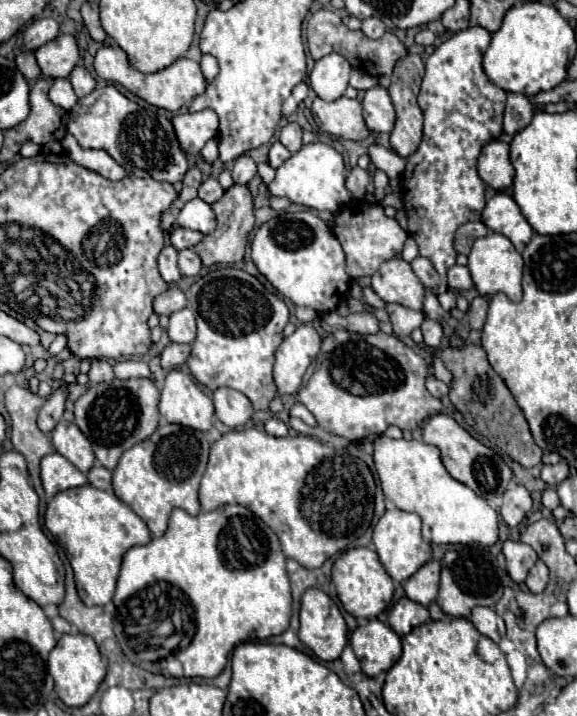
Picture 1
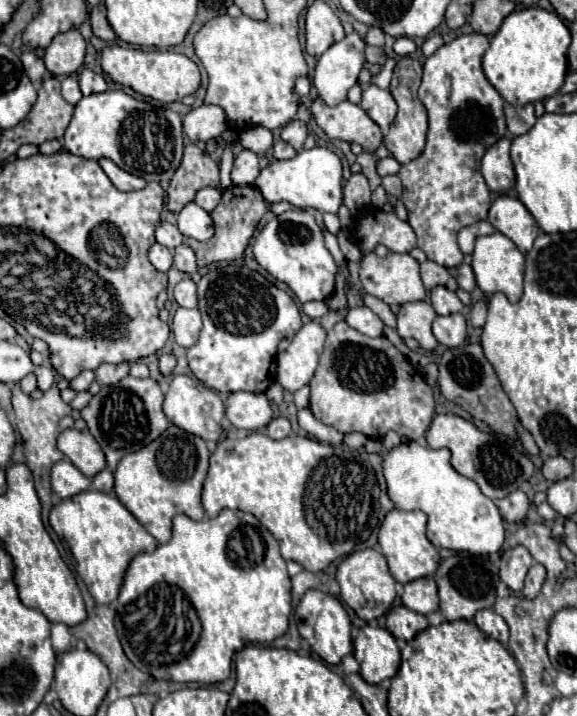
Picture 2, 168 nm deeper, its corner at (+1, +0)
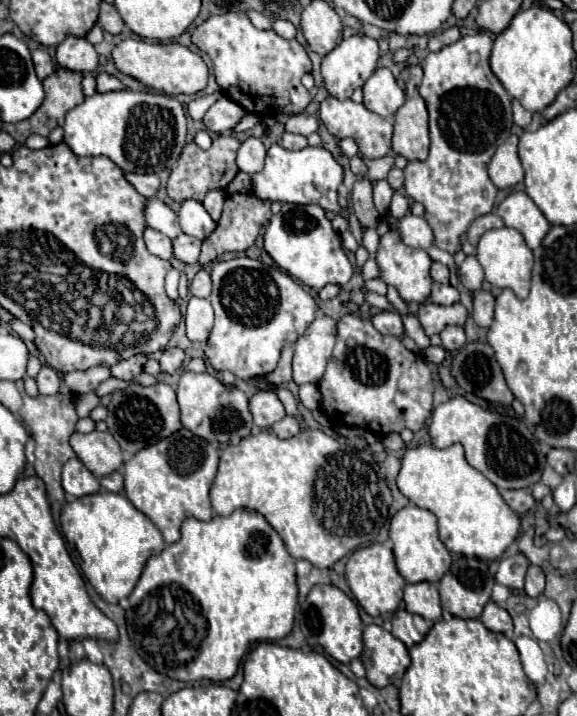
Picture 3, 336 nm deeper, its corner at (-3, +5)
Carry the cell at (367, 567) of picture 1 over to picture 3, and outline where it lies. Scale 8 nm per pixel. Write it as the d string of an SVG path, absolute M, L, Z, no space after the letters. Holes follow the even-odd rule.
M370 544L366 548L356 550L346 564L346 580L348 580L348 586L354 598L370 616L382 616L382 614L396 612L402 600L402 590L406 586L406 580L400 576L396 568L392 548L388 548L386 544Z

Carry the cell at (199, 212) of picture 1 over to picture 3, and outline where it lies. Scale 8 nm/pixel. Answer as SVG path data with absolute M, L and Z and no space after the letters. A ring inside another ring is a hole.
M196 200L182 202L178 220L180 220L180 228L184 234L196 236L200 240L208 238L216 228L216 222L210 218L210 214L204 210L204 206Z

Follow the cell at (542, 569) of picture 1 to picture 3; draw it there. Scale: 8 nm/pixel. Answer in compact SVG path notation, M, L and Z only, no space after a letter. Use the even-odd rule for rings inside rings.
M528 566L524 590L532 598L538 598L544 592L544 572L542 572L540 566Z

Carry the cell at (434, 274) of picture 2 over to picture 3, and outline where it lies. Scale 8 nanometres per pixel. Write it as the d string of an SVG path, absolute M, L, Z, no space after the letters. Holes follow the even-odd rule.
M434 262L432 264L432 278L436 280L436 282L440 282L440 284L448 284L448 278L450 278L450 270L444 266L444 264L440 264L440 262Z

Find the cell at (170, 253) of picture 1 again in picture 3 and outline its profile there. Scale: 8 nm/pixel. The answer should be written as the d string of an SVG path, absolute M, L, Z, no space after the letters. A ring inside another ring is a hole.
M146 228L144 230L144 242L148 246L148 250L164 260L170 260L172 258L172 240L164 234L160 234L158 230L154 228Z

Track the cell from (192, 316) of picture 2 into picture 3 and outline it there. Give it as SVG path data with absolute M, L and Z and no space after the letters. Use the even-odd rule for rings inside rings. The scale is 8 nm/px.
M190 298L188 310L186 310L186 334L194 342L206 342L214 324L214 312L210 300L204 298Z

